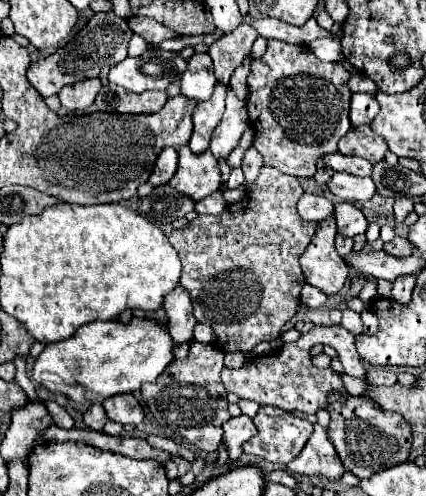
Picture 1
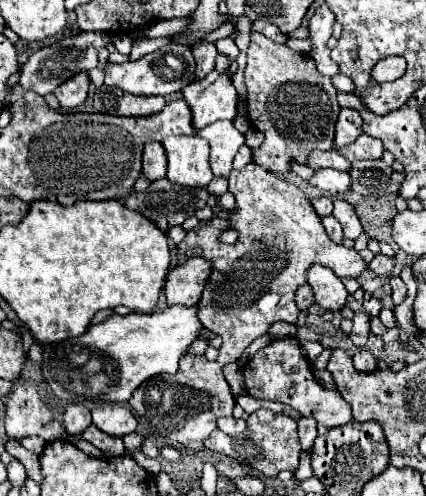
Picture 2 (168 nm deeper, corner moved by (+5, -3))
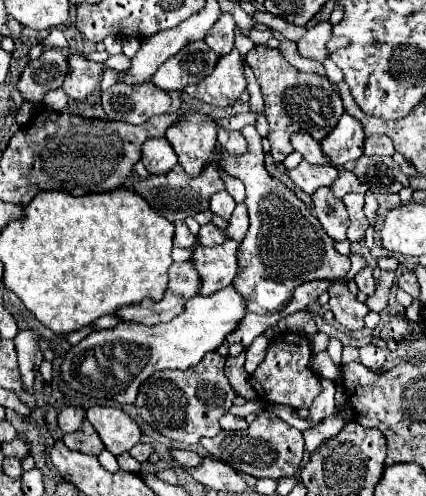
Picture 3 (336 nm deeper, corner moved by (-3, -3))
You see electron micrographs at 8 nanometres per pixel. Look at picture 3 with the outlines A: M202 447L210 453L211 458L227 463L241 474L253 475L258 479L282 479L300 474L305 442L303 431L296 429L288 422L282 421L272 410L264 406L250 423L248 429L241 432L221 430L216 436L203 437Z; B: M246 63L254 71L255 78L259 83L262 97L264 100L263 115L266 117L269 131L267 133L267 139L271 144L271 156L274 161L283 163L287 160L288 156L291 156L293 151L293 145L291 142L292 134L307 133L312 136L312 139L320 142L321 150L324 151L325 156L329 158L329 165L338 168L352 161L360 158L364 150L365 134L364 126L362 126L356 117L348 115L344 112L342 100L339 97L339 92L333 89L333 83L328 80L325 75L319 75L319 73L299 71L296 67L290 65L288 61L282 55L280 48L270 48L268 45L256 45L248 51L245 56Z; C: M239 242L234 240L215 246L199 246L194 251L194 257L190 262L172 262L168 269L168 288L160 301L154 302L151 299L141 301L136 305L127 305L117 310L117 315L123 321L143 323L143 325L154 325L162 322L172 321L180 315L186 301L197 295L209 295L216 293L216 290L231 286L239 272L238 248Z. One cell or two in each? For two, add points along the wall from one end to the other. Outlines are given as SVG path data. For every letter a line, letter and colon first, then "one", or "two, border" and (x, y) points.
A: one
B: two, border (345, 112), (333, 127), (321, 142)
C: two, border (191, 261), (192, 268), (199, 279), (197, 293)

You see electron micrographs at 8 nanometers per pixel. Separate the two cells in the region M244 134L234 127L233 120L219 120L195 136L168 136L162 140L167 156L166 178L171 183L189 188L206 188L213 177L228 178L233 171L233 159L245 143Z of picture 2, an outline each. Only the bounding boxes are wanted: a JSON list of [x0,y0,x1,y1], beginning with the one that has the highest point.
[[198,120,245,178],[161,135,212,188]]

